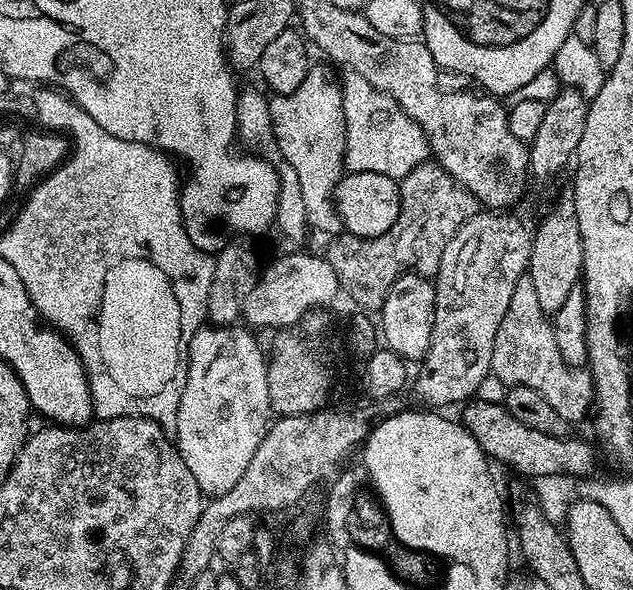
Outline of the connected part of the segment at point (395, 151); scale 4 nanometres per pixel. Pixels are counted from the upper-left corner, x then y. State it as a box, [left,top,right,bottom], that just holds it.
[341,71,430,181]

